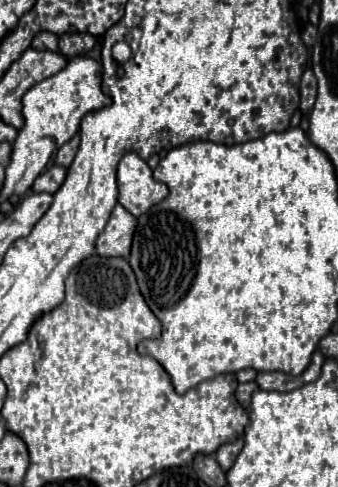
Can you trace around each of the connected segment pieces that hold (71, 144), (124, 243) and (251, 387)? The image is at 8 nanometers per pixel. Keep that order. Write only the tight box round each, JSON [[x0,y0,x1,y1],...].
[[54,135,80,167],[96,205,136,257],[236,383,258,409]]

